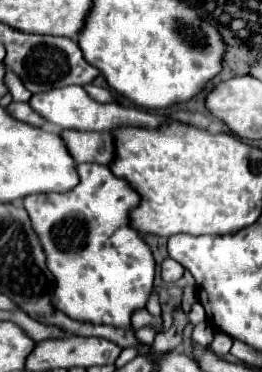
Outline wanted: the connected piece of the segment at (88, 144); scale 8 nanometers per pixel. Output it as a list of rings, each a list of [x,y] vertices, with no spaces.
[[[61,131],[73,159],[77,163],[111,165],[115,161],[115,137],[95,131]]]

